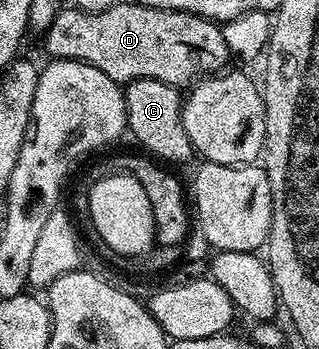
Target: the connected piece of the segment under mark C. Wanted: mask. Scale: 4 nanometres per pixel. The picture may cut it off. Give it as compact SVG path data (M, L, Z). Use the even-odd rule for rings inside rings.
M132 80L124 88L124 105L127 131L130 136L132 132L149 157L169 165L184 164L193 159L192 143L182 126L182 92L179 87L157 80Z

